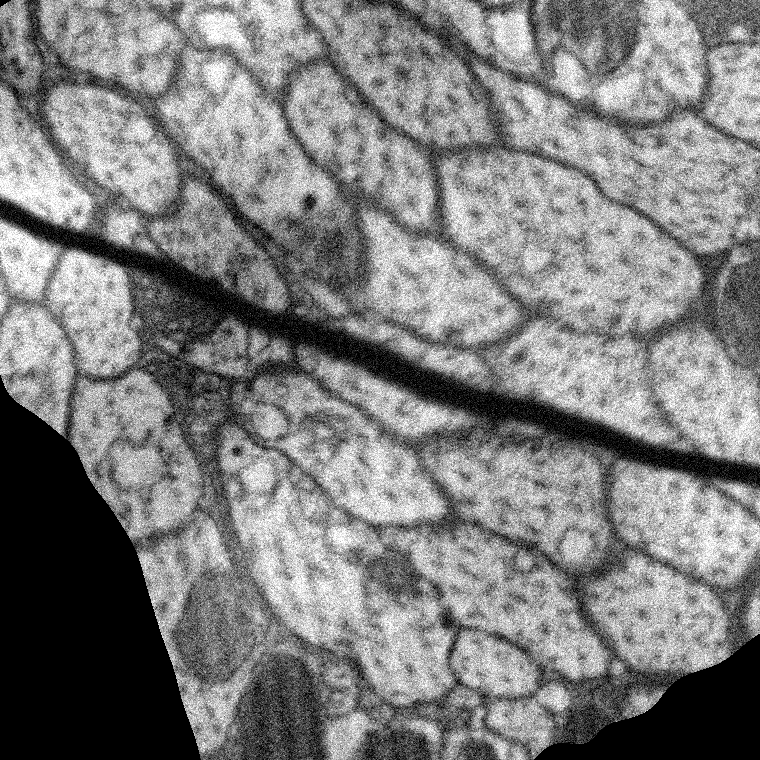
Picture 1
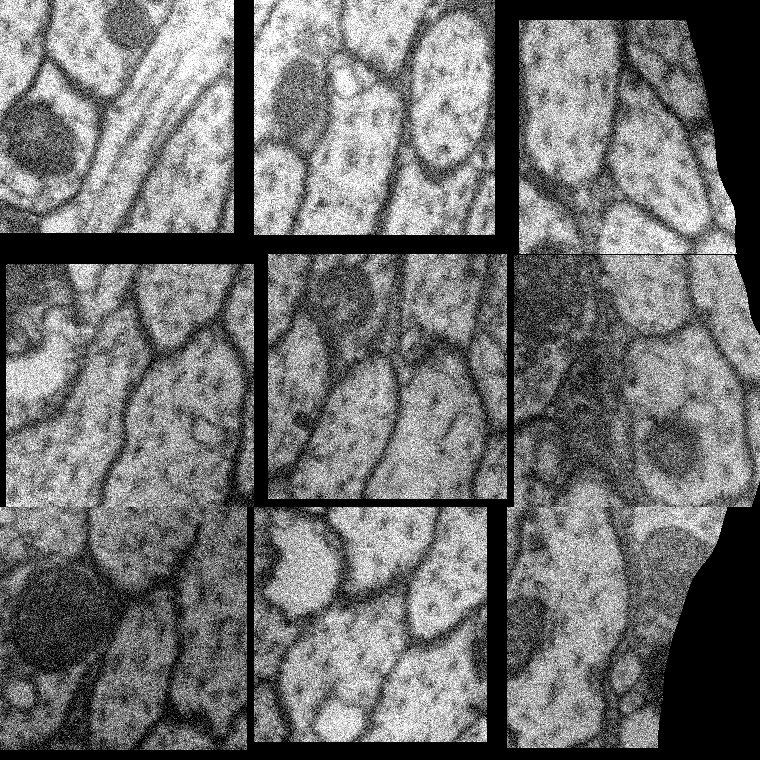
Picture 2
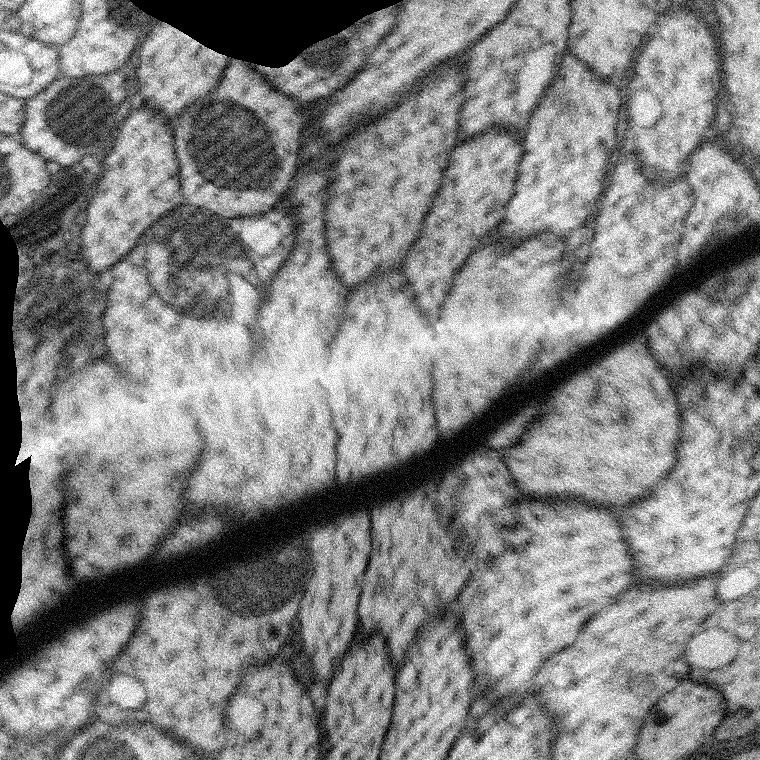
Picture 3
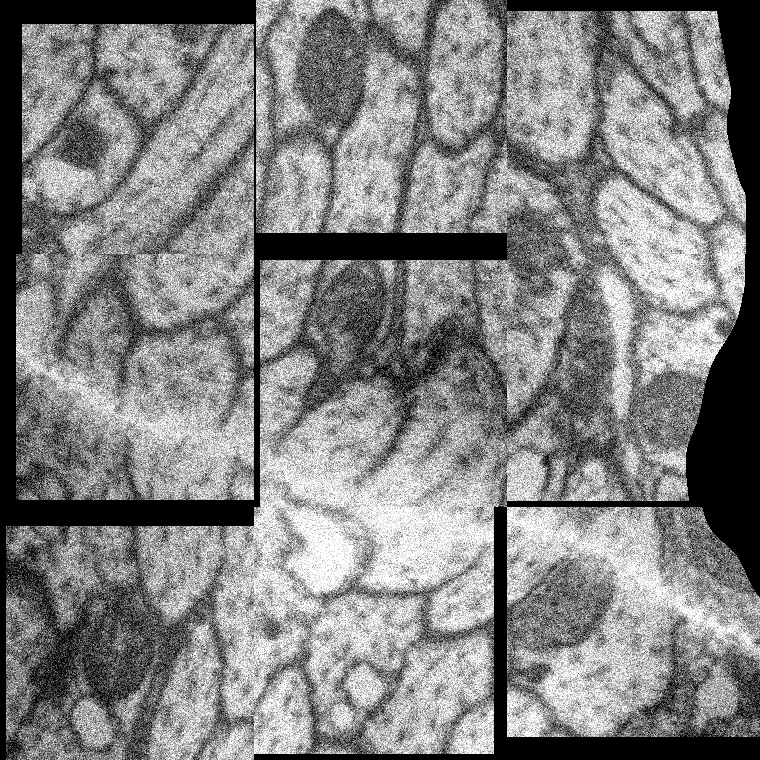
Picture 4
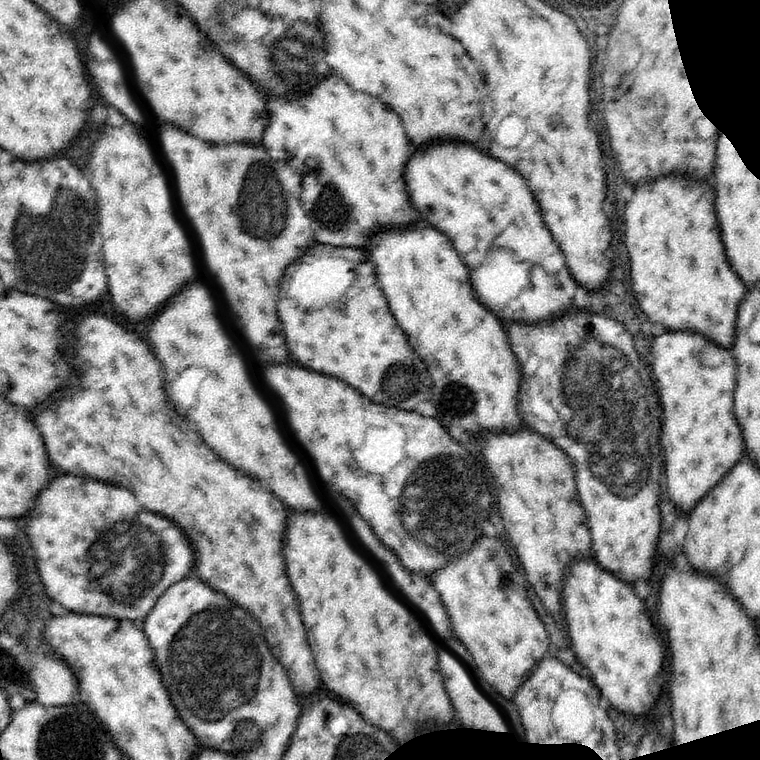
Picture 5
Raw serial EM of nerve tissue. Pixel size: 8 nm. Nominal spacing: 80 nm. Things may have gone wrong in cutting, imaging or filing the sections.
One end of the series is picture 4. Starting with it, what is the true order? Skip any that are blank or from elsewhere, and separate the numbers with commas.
4, 2, 1, 3, 5

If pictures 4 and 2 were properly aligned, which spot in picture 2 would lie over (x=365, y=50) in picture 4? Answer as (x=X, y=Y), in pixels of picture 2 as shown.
(x=336, y=92)

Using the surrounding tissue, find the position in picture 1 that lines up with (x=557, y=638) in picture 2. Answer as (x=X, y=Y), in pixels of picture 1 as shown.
(x=359, y=602)

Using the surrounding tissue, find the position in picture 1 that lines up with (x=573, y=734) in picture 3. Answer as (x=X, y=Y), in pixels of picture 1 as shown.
(x=549, y=614)

